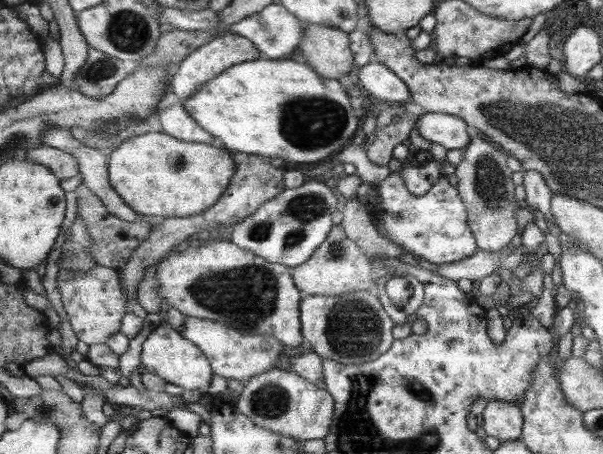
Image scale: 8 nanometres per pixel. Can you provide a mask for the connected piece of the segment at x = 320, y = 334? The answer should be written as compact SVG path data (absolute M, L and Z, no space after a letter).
M349 291L344 295L310 295L301 292L301 334L308 339L311 351L322 359L331 359L344 365L360 365L386 353L395 340L392 338L395 325L374 291Z

